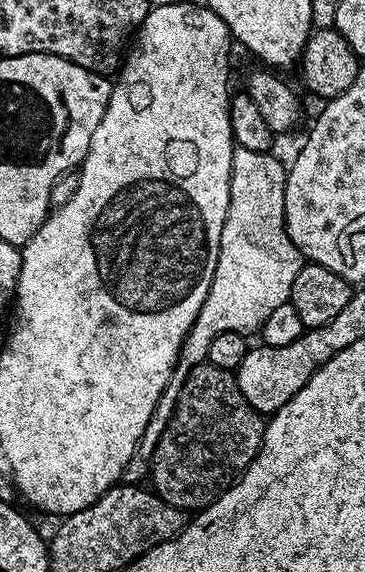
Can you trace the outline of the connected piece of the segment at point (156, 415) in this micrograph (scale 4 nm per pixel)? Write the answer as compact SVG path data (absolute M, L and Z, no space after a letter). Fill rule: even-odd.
M235 146L230 174L230 204L224 229L220 233L216 273L212 277L208 297L204 297L204 305L200 305L200 313L196 313L196 321L184 337L174 372L152 413L152 421L148 421L148 429L138 444L138 452L132 461L128 461L124 476L127 484L138 485L147 478L156 436L165 429L188 373L192 373L196 365L206 362L212 340L220 337L220 333L249 336L250 331L257 332L278 306L290 301L292 281L296 281L296 273L300 273L304 266L304 256L286 232L284 189L287 170L287 164L282 164L274 153L254 152Z

